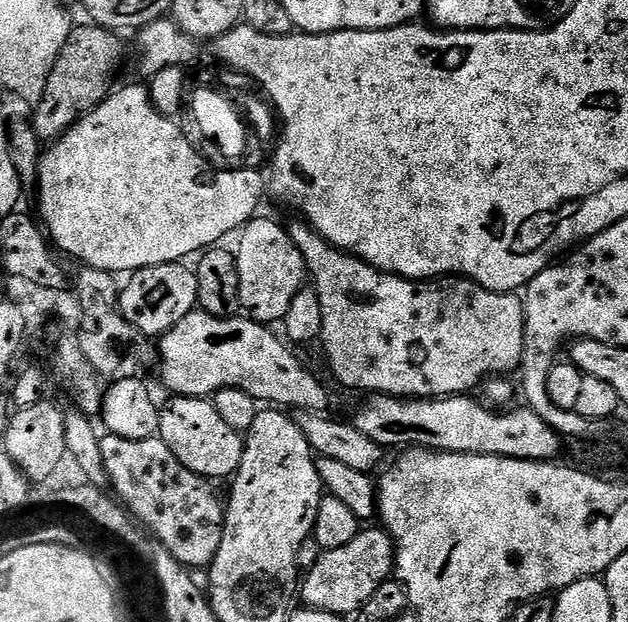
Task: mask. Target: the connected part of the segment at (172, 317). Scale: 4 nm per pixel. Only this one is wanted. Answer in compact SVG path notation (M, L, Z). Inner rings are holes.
M184 263L160 264L132 273L120 289L120 311L142 337L160 338L170 332L188 312L198 307L197 273Z

